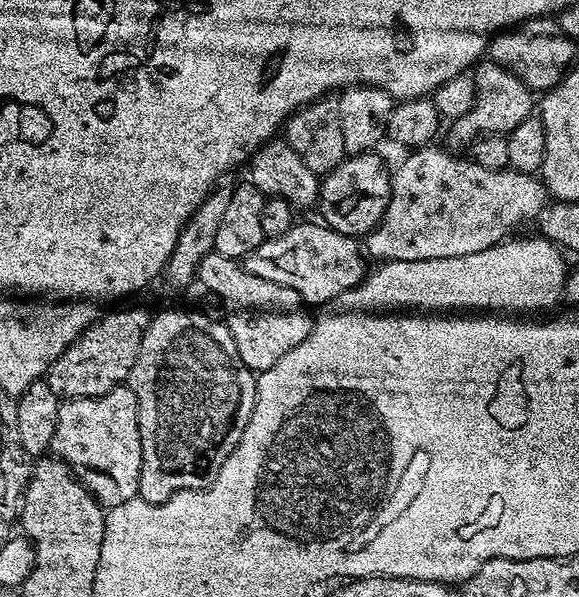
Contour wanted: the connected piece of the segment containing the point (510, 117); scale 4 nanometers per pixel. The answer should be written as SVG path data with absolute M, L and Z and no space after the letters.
M488 59L482 60L472 70L471 76L473 82L477 84L477 98L471 111L467 111L467 115L463 115L448 126L450 128L450 146L448 145L448 148L453 151L472 150L473 144L480 137L507 135L511 131L515 131L515 127L519 127L519 123L523 123L535 113L534 92L526 88L515 75L511 75L509 71L499 67L499 63Z

